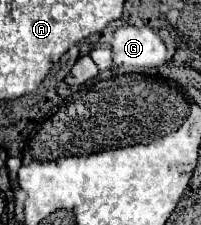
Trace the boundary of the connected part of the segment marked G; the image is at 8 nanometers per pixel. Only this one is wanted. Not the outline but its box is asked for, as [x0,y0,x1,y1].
[111,26,167,72]

